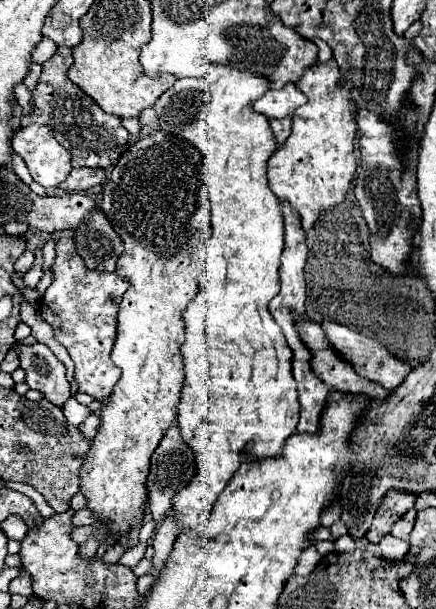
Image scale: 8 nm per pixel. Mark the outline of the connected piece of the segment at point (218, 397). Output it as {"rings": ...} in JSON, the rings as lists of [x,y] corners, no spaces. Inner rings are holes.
{"rings":[[[214,64],[212,70],[206,72],[206,76],[202,78],[180,78],[174,82],[174,86],[170,90],[166,90],[156,104],[152,106],[156,116],[158,116],[158,124],[164,132],[172,134],[172,136],[180,136],[186,142],[190,142],[196,150],[200,150],[200,154],[204,156],[204,168],[208,174],[208,188],[210,188],[210,218],[212,218],[212,238],[206,242],[206,246],[200,248],[198,252],[198,294],[194,296],[194,300],[188,304],[186,312],[184,312],[184,322],[186,322],[186,342],[182,344],[182,354],[184,354],[184,372],[186,372],[186,380],[184,380],[184,388],[182,388],[182,398],[178,404],[178,428],[182,432],[182,438],[192,446],[194,456],[196,456],[196,466],[198,472],[194,476],[194,480],[182,488],[182,492],[178,492],[178,496],[174,496],[174,512],[178,516],[178,526],[180,532],[188,530],[192,526],[196,526],[196,518],[200,512],[204,510],[212,510],[220,492],[226,488],[226,484],[230,482],[232,474],[238,470],[242,460],[248,460],[252,456],[256,458],[274,458],[280,454],[282,444],[286,442],[288,436],[292,436],[296,432],[298,426],[298,412],[300,412],[300,404],[298,404],[298,394],[296,394],[296,380],[292,374],[292,352],[286,344],[286,338],[282,336],[282,330],[278,328],[278,324],[274,322],[274,318],[268,312],[268,302],[278,294],[278,266],[280,266],[280,254],[284,248],[284,222],[282,222],[282,212],[280,212],[280,202],[278,198],[274,198],[274,194],[270,194],[270,188],[266,188],[266,162],[268,158],[278,150],[278,142],[274,138],[274,132],[270,128],[270,120],[264,114],[254,112],[252,104],[266,92],[270,90],[270,80],[260,76],[258,72],[252,70],[238,70],[230,64]],[[248,442],[254,442],[252,448],[248,448]]]}

